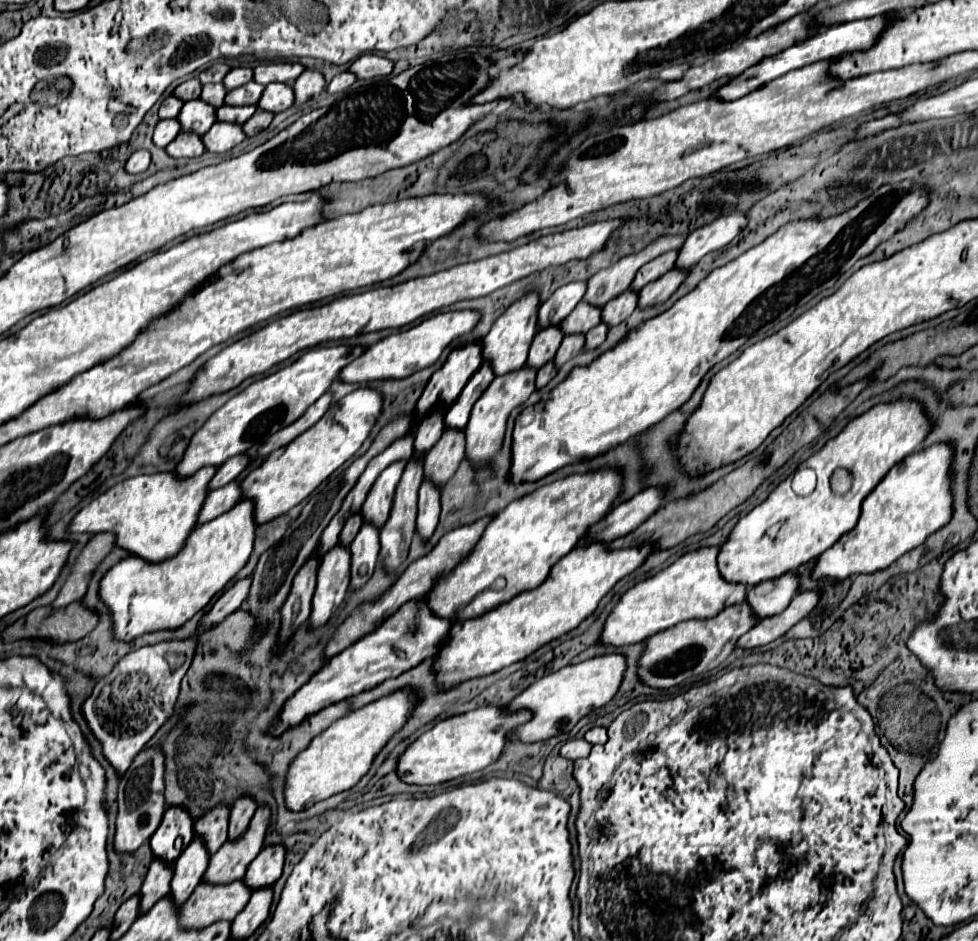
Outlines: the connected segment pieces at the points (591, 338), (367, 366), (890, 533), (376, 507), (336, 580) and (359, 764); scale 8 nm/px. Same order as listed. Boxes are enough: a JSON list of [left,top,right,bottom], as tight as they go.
[[586,323,608,349],[338,311,480,383],[812,445,952,579],[362,461,406,527],[312,545,350,627],[284,689,416,811]]

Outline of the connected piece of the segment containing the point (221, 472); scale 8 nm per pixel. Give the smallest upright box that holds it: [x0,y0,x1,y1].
[208,455,248,491]

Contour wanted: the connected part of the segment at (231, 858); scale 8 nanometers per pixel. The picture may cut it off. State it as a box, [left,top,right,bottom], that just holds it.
[202,807,270,885]

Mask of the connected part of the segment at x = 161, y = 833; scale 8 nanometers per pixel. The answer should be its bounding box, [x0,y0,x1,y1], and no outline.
[150,807,194,863]

